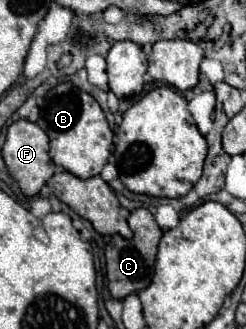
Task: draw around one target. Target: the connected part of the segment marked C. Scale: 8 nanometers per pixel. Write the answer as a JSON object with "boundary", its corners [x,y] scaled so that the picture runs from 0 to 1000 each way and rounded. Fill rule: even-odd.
{"boundary":[[[553,632],[545,644],[528,644],[520,681],[545,705],[545,723],[512,729],[496,717],[463,717],[455,736],[431,748],[439,881],[480,912],[512,906],[520,894],[553,894],[561,881],[577,881],[610,863],[610,839],[626,827],[626,790],[634,790],[634,766],[642,766],[642,736],[650,736],[650,717],[659,717],[650,687],[634,681],[618,644],[602,644],[593,632]]]}

